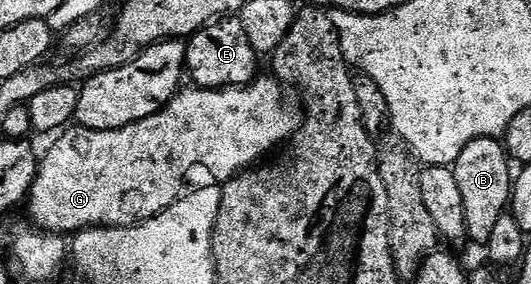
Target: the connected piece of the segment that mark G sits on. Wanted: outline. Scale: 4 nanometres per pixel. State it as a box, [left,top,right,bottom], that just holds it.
[27,77,303,233]

